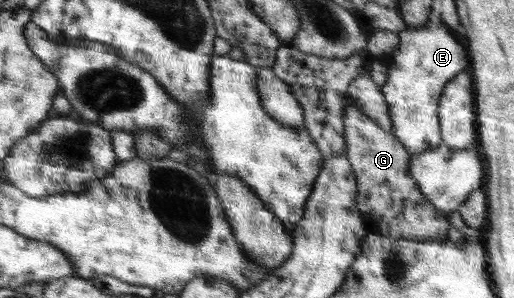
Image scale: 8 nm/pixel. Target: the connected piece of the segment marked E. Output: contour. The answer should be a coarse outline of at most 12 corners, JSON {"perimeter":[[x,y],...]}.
{"perimeter":[[431,19],[399,33],[381,92],[416,155],[443,143],[438,100],[470,70],[458,34]]}

